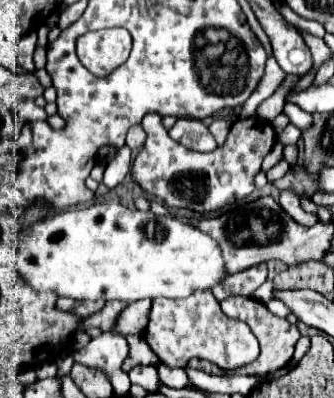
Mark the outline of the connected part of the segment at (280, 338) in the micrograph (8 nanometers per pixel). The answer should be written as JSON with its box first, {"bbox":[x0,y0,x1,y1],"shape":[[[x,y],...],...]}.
{"bbox":[221,296,301,376],"shape":[[[231,296],[227,300],[221,302],[221,308],[223,312],[229,316],[229,318],[235,318],[235,320],[241,320],[245,322],[253,334],[257,336],[259,344],[261,344],[261,354],[259,358],[251,364],[251,366],[243,366],[239,368],[235,374],[243,374],[243,376],[267,376],[271,372],[277,372],[281,370],[283,366],[287,366],[293,358],[293,352],[295,352],[295,344],[297,340],[301,338],[301,332],[297,330],[295,324],[289,324],[287,320],[271,314],[267,310],[267,306],[255,298],[245,298],[245,296]]]}

